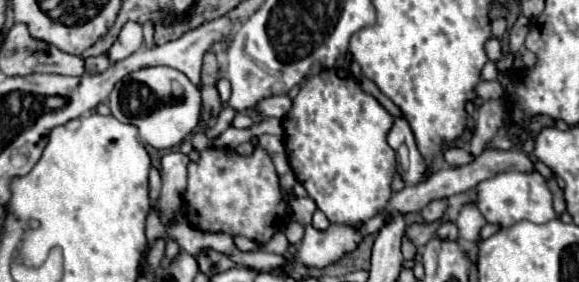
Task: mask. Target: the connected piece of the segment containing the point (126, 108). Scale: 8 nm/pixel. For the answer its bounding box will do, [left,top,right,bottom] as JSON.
[109,67,201,149]

